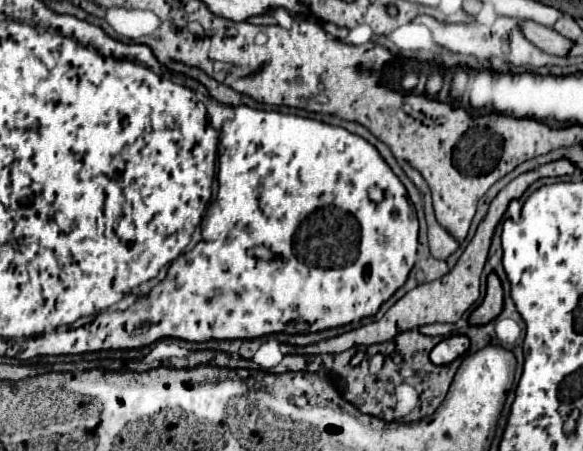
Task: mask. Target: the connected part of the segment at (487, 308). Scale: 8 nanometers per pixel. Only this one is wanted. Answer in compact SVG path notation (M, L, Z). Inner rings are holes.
M491 273L487 277L487 295L485 295L483 303L469 315L469 323L471 325L491 323L499 317L501 311L503 311L503 287L501 287L499 277L495 273Z

